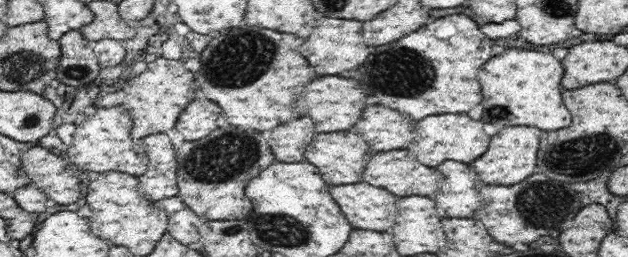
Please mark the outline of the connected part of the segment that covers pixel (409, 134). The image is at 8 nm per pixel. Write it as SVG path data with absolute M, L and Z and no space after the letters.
M382 105L366 107L360 121L354 125L354 132L364 137L374 153L409 148L416 135L412 119Z

